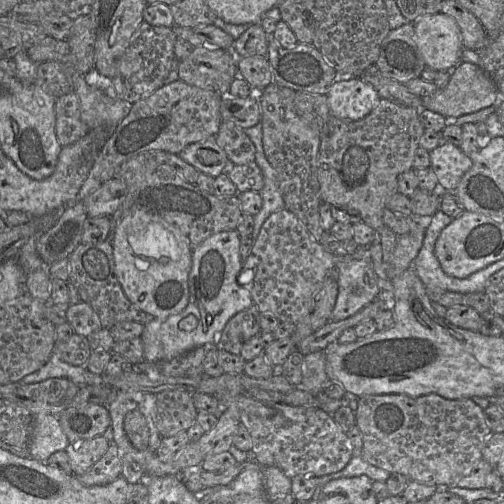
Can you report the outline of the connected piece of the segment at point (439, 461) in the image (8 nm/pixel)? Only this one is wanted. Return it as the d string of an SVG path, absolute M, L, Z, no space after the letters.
M401 394L365 395L357 399L354 413L363 438L363 459L391 474L402 474L411 481L428 485L449 486L457 482L482 458L483 446L492 433L484 419L483 409L471 398L450 400L437 394L419 397Z

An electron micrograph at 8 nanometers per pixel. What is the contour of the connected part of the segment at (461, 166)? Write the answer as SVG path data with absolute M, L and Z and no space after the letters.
M450 142L430 152L430 168L438 179L439 190L453 193L463 175L472 167L469 155Z

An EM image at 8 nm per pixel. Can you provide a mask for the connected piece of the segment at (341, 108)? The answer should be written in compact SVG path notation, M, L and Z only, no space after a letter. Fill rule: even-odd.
M338 78L326 96L331 115L344 122L363 119L381 100L375 88L361 78Z

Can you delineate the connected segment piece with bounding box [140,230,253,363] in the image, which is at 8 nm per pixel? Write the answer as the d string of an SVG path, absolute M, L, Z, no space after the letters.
M232 230L211 235L192 251L189 302L178 314L153 318L144 324L140 336L144 344L144 361L169 361L200 346L214 347L228 320L253 304L249 288L238 281L243 267L239 249L240 236Z

